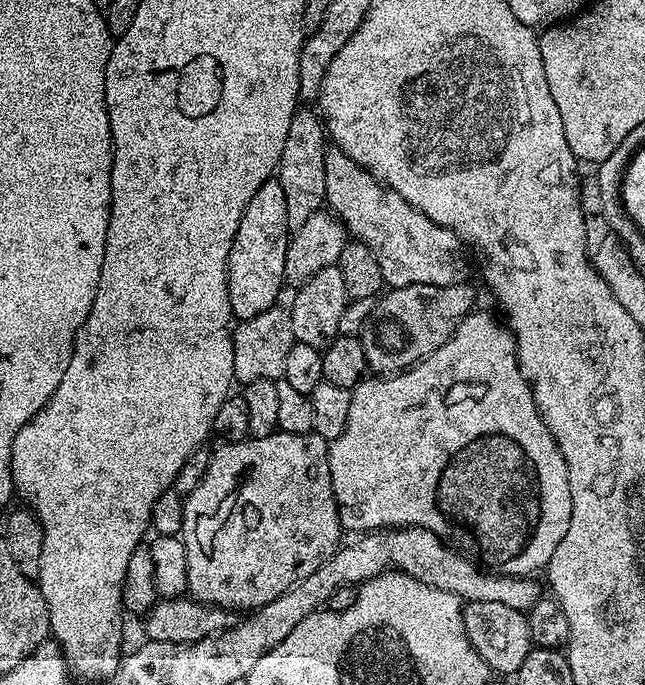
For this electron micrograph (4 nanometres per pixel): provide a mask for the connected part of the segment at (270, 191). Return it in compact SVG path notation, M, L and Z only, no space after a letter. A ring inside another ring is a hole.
M273 178L258 186L258 194L250 198L234 246L230 246L228 259L228 293L233 317L237 321L249 320L266 310L277 307L280 287L285 287L286 250L290 233L286 218L286 194L282 194L279 179Z

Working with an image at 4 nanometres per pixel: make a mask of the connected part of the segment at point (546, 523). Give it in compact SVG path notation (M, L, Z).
M480 311L465 316L449 340L412 368L372 378L376 380L365 378L351 389L350 418L346 418L346 430L342 430L339 438L328 446L332 489L340 511L340 527L345 533L363 534L385 528L425 528L445 542L457 542L469 536L476 540L476 548L480 551L478 560L485 569L495 570L502 576L532 576L539 568L540 571L547 569L554 550L558 550L558 542L562 542L570 526L570 474L566 458L562 458L556 440L544 425L532 400L532 387L520 368L520 359L516 357L516 339L512 336L512 329L499 315L491 316L488 312Z

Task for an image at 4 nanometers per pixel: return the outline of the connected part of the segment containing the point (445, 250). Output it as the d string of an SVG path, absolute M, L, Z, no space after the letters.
M335 146L325 151L326 158L326 194L324 199L333 216L344 225L345 233L355 243L365 244L378 258L378 266L382 266L385 285L389 289L402 286L425 284L426 286L454 286L465 283L468 272L468 260L464 257L466 245L460 237L446 226L438 226L422 210L410 206L402 194L383 184L374 174L367 172L354 158L350 158L342 149Z

